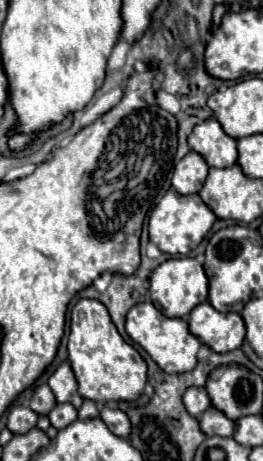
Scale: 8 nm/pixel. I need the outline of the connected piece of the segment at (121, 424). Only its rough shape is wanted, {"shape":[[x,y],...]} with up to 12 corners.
{"shape":[[102,406],[110,432],[128,438],[130,420],[120,408]]}

